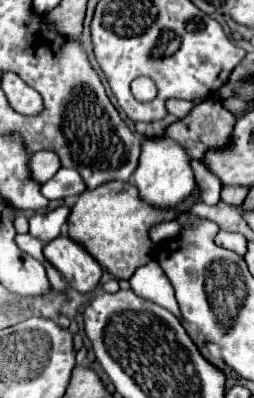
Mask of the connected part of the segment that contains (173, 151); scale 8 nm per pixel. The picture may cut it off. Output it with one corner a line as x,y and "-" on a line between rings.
169,137
143,141
139,167
131,175
131,183
139,191
139,199
157,209
175,209
195,191
195,177
189,167
189,155

